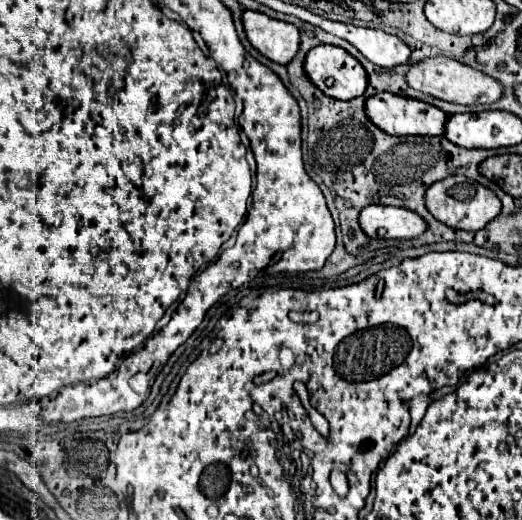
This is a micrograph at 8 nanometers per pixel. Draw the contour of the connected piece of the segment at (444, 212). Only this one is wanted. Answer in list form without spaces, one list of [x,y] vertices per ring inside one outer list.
[[[448,176],[448,178],[444,178],[444,180],[438,180],[438,182],[430,184],[430,186],[428,186],[428,192],[424,194],[426,208],[428,208],[428,212],[430,212],[438,222],[442,222],[442,224],[446,224],[446,226],[452,226],[452,228],[458,228],[458,230],[480,230],[482,226],[486,226],[490,220],[494,220],[494,218],[500,214],[502,202],[498,200],[498,196],[496,196],[492,190],[484,188],[484,186],[478,184],[478,182],[472,182],[474,188],[476,188],[474,198],[470,198],[470,200],[466,200],[466,202],[458,202],[458,200],[454,200],[452,196],[448,196],[448,190],[450,190],[454,184],[458,184],[458,182],[472,182],[472,180],[468,180],[468,178],[464,178],[464,176]]]

